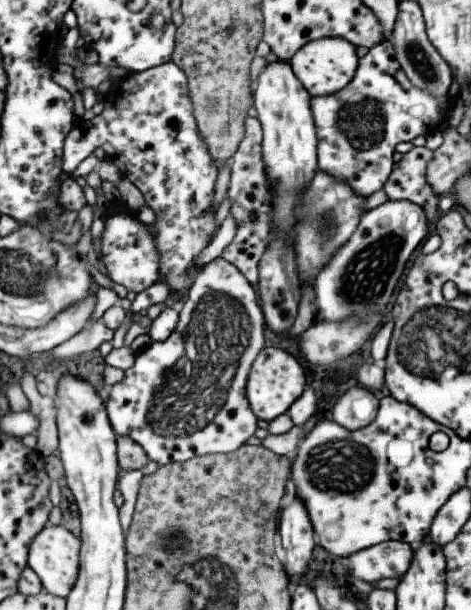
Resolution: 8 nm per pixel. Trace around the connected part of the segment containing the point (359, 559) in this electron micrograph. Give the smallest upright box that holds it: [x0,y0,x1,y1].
[343,541,413,583]

